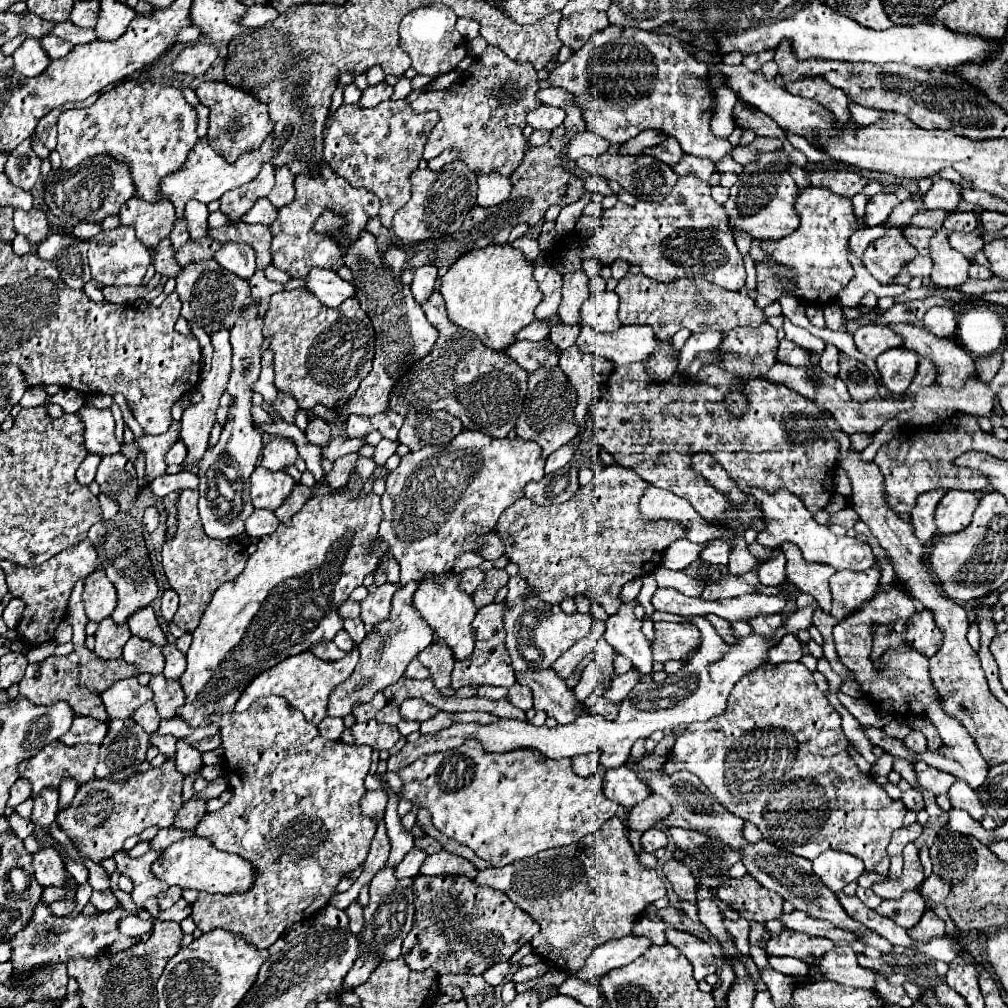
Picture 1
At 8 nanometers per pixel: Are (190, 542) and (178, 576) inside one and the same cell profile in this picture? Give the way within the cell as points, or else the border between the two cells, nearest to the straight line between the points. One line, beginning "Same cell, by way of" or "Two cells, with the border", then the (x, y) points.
Same cell, by way of (180, 558)

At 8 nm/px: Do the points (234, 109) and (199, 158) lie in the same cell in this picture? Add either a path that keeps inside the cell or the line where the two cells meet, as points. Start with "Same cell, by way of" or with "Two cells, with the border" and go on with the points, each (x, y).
Two cells, with the border (206, 137), (209, 146), (230, 163), (236, 162), (239, 156), (254, 151)

